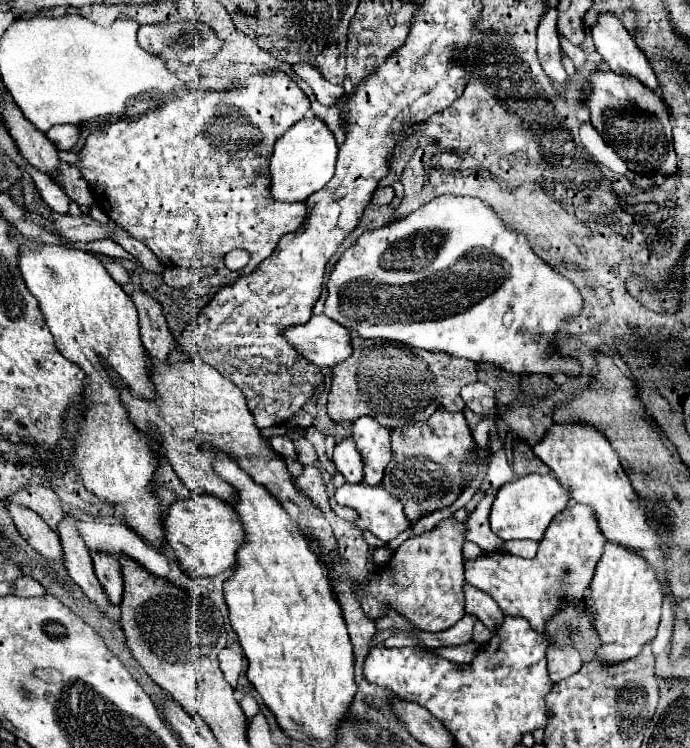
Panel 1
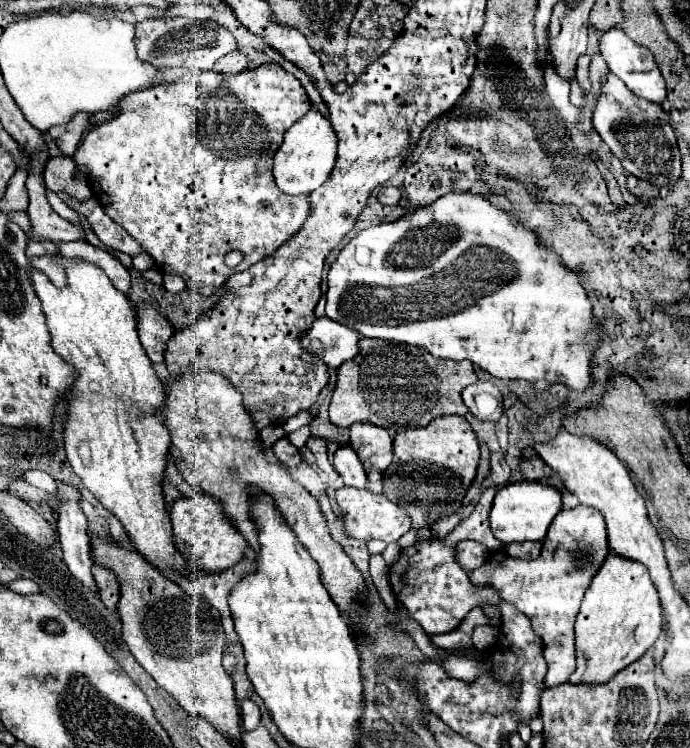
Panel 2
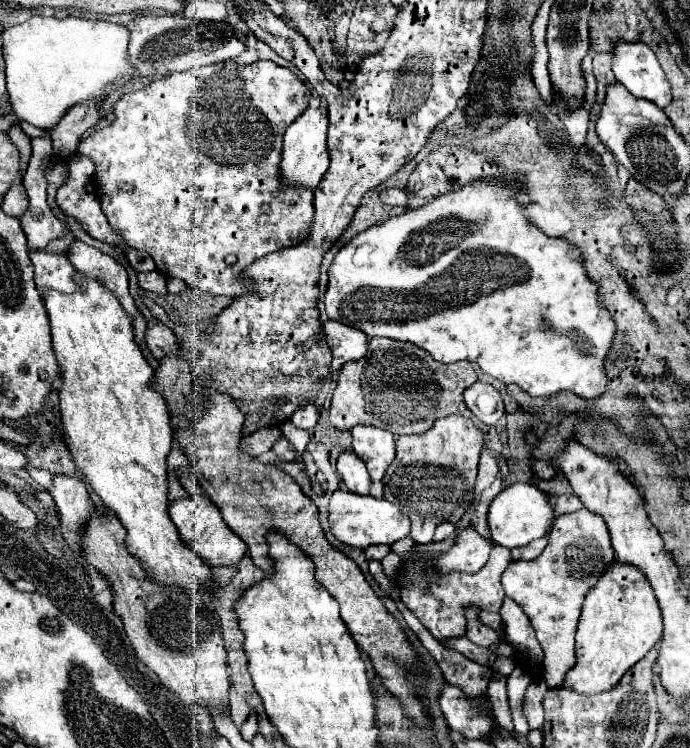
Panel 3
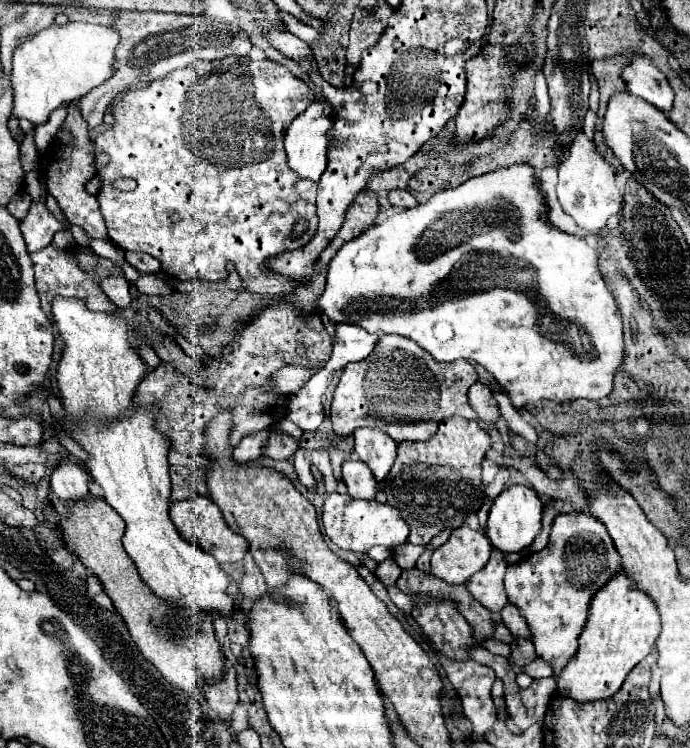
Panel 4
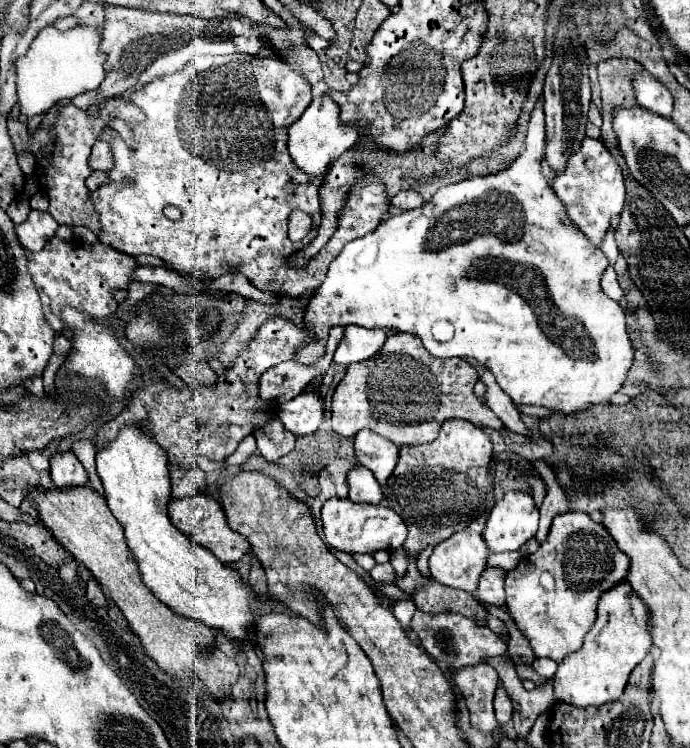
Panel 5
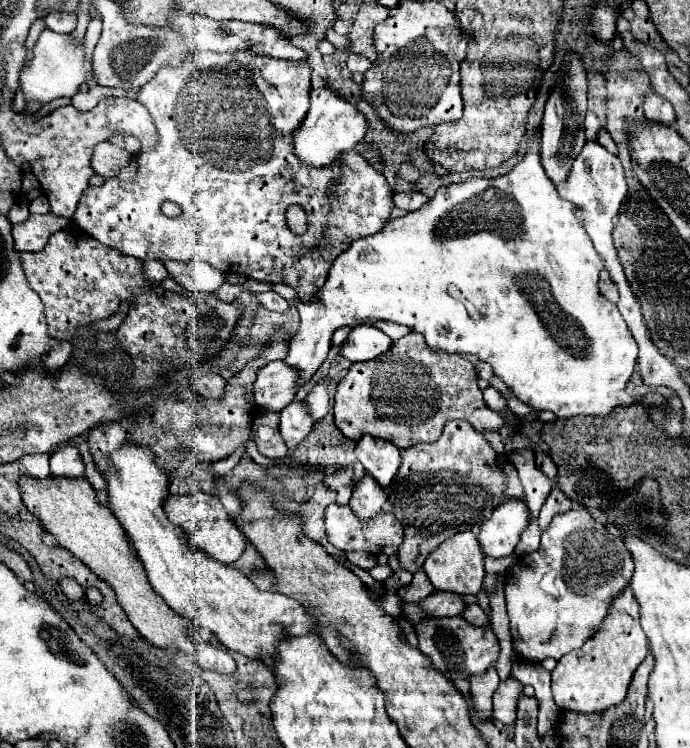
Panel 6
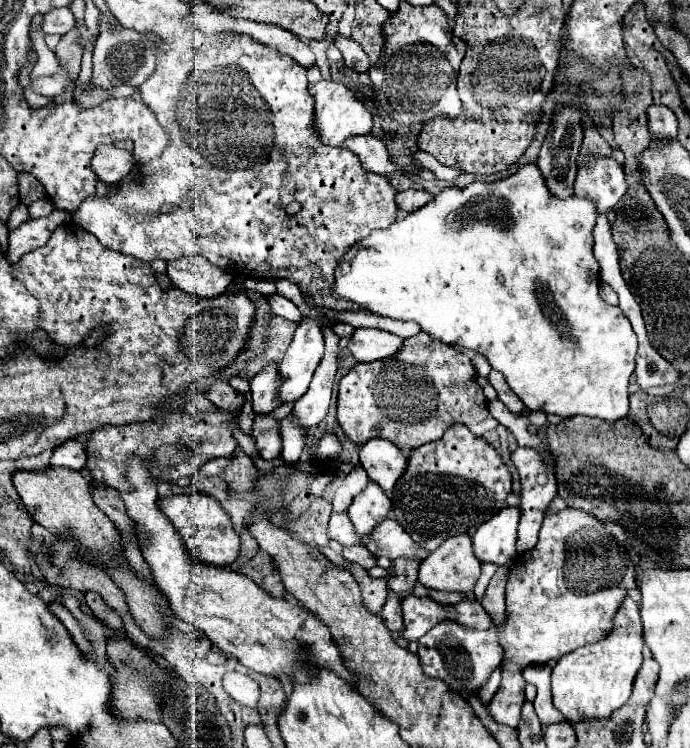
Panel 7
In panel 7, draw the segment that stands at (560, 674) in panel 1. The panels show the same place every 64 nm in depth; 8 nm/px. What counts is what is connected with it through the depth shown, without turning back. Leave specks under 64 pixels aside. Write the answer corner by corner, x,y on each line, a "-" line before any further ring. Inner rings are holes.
564,508
560,512
548,514
540,528
537,545
520,555
515,563
508,572
506,624
500,630
500,644
504,648
502,682
488,706
490,716
496,722
512,728
518,726
520,708
524,704
524,678
520,674
522,668
528,664
546,664
552,658
558,660
580,646
598,642
612,628
614,614
628,590
636,588
636,570
630,560
628,548
620,544
614,536
610,536
598,518
586,514
584,510

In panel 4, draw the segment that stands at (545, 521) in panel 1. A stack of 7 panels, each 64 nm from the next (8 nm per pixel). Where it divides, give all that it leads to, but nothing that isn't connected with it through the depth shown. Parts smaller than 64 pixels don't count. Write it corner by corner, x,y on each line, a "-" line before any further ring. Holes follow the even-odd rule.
514,484
514,486
502,490
502,494
494,500
490,514
488,514
486,536
502,552
520,552
520,550
528,548
532,544
532,540
540,534
542,510
544,510
544,502
540,500
540,496
534,488

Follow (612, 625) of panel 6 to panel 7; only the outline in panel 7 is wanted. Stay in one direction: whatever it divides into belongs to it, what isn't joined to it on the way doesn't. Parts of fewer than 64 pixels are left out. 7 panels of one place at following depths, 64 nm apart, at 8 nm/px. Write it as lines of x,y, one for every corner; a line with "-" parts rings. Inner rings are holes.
630,596
620,604
612,632
604,640
578,648
562,656
552,668
552,702
566,720
578,722
586,718
608,718
616,708
626,704
630,698
632,682
642,666
644,658
644,636
638,614
638,604

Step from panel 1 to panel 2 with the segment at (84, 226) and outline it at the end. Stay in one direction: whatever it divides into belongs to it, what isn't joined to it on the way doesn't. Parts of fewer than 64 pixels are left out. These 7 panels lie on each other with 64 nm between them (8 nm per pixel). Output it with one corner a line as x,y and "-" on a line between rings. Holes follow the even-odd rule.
34,156
30,162
34,172
28,174
26,188
30,196
28,216
32,222
34,238
36,240
86,240
88,232
82,224
72,224
50,208
46,200
46,186
42,180
44,162
40,162
40,156

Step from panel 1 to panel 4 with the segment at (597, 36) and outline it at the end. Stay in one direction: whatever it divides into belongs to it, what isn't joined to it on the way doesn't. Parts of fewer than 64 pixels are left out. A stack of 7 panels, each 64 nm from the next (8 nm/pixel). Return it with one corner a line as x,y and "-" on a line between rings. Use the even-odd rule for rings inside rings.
640,52
630,54
632,62
622,68
620,76
626,84
626,90
634,96
640,96
642,100
654,104
662,112
668,112
672,108
674,90
670,88
666,76
658,70
658,66

